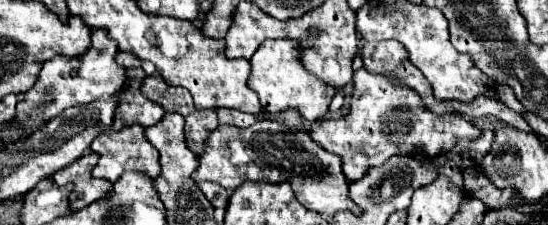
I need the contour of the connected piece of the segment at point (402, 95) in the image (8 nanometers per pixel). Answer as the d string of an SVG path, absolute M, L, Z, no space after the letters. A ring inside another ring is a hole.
M364 67L354 71L354 91L352 91L352 103L350 113L342 119L318 119L314 123L304 121L296 111L284 111L278 115L268 115L272 121L284 123L286 127L298 127L304 131L310 131L312 139L320 143L326 151L336 153L342 157L342 171L348 181L362 179L370 167L384 165L394 155L418 155L418 157L434 157L438 151L448 151L448 147L454 147L458 139L472 139L478 135L478 129L472 127L460 113L444 113L436 115L424 107L422 97L408 85L404 85L394 75L374 75L366 71Z

